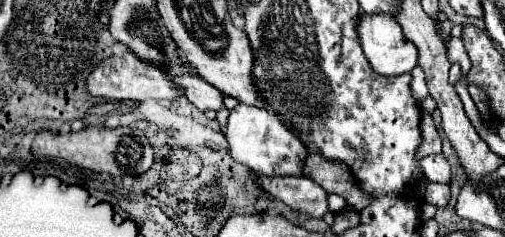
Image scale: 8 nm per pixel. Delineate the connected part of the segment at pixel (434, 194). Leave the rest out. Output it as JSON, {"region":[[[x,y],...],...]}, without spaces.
{"region":[[[427,184],[427,192],[425,192],[425,202],[433,204],[433,206],[445,206],[449,202],[449,184]]]}

